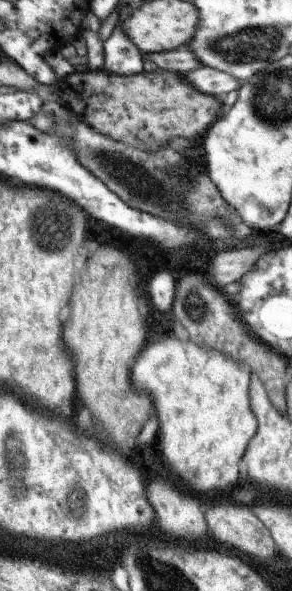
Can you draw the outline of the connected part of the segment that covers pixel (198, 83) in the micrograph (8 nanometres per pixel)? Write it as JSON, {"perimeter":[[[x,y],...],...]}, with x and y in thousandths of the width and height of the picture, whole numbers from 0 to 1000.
{"perimeter":[[[688,112],[682,117],[610,124],[685,156],[736,162],[750,171],[788,154],[812,154],[825,139],[774,120]]]}

